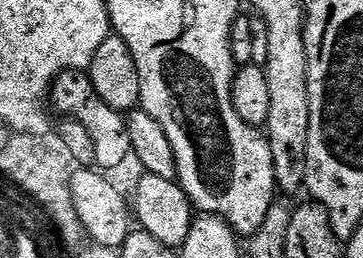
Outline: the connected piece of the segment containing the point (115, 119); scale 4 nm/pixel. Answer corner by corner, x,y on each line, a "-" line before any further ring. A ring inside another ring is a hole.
64,70
58,74
53,80
53,89
49,92
47,102
56,113
58,110
61,116
73,118
83,124
87,132
91,132
91,140
95,140
95,163
102,171
117,170
125,161
130,161
133,149
126,115
103,101
103,96
95,92
95,84
91,84
86,71

